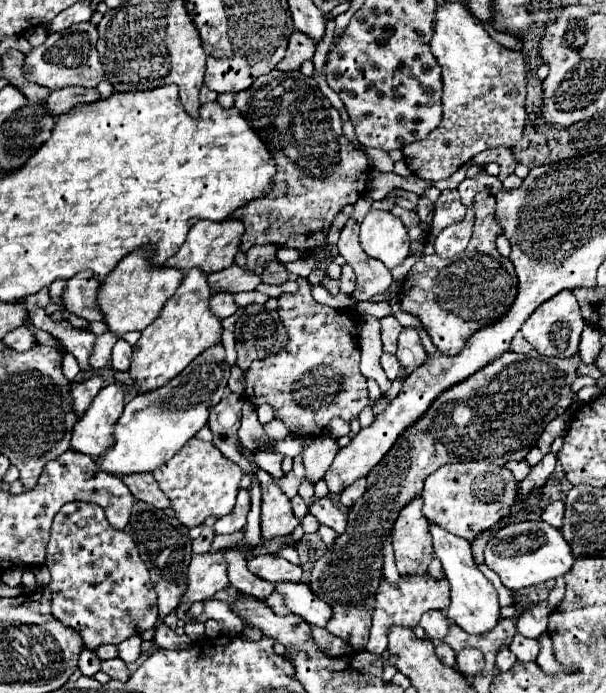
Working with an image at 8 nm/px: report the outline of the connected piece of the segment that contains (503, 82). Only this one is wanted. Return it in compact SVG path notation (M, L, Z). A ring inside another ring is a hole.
M443 2L435 10L433 20L433 38L429 42L431 54L437 58L443 70L443 118L441 124L423 140L411 142L403 148L405 164L409 170L423 178L423 180L443 180L449 178L455 170L459 170L465 162L487 148L497 146L515 146L525 128L525 96L527 96L527 82L525 82L525 60L519 50L509 50L495 42L487 30L473 18L471 10L461 2Z

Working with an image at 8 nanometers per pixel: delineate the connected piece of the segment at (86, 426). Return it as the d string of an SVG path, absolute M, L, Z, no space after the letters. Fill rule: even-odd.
M113 382L95 396L89 410L75 424L73 438L71 438L73 452L99 458L115 444L113 426L123 414L123 406L125 406L123 392L125 386Z

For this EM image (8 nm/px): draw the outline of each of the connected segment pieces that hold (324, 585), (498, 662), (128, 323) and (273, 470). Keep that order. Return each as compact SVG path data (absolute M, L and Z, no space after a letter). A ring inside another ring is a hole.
M539 352L529 354L503 354L491 366L485 366L483 370L475 372L471 378L461 382L459 386L453 386L451 390L445 390L429 408L429 412L409 426L395 446L389 450L389 454L369 472L367 476L367 490L361 496L361 500L355 502L355 506L349 510L349 528L347 534L341 534L335 544L329 548L329 552L317 560L313 566L309 588L315 596L323 598L333 608L333 618L327 626L327 630L339 638L343 638L353 648L365 648L369 640L371 630L371 614L375 604L375 590L379 586L381 570L383 570L383 538L391 534L391 528L395 524L395 518L399 510L415 496L421 494L423 482L429 474L439 470L443 464L453 462L499 462L507 464L511 460L523 460L527 452L535 446L539 436L543 434L547 424L537 422L551 422L559 414L563 414L571 406L571 382L575 380L575 370L581 364L579 354L571 358L547 358Z
M499 650L497 652L497 658L495 658L495 666L499 668L499 670L509 670L513 664L517 662L517 658L515 658L515 654L511 652L511 650Z
M137 250L129 256L125 256L115 270L103 280L101 288L99 288L99 310L105 316L105 324L109 328L109 332L123 336L127 332L141 332L145 330L149 324L153 324L159 316L159 312L163 310L165 302L175 294L175 290L179 288L181 280L183 280L183 272L175 270L175 268L157 268L153 264L147 264L151 260L149 256L151 252L147 250Z
M271 452L271 454L255 454L253 462L255 462L255 466L269 472L275 480L281 480L285 476L283 470L281 470L281 462L283 462L281 454L275 454L275 452Z

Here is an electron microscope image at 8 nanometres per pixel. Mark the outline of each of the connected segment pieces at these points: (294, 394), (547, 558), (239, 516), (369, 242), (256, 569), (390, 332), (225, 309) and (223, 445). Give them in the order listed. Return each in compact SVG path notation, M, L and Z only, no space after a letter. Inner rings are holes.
M299 278L297 284L299 290L295 294L281 294L277 298L279 316L289 336L285 350L251 364L247 370L245 398L255 406L271 404L275 418L281 420L291 434L305 438L323 434L335 416L349 422L371 402L365 376L359 374L361 352L357 346L355 320L343 310L317 304L307 278Z
M521 520L509 522L491 534L485 548L485 564L501 578L503 586L517 592L527 586L537 586L549 578L559 578L567 574L573 566L573 554L561 532L543 520Z
M239 490L237 494L237 504L235 504L235 510L223 518L219 518L215 522L215 534L231 534L231 532L237 532L237 530L243 530L245 528L245 522L247 522L247 514L249 514L249 506L251 506L251 498L249 498L249 492L247 490Z
M371 210L361 224L359 242L367 256L381 260L389 270L409 256L407 228L391 212Z
M259 556L253 558L247 568L261 580L279 584L279 582L301 582L301 566L295 566L291 562L287 562L285 558L267 558L267 556Z
M385 316L381 318L381 340L383 340L383 352L397 352L397 336L399 330L403 330L403 326L393 318L393 316Z
M213 294L209 300L209 310L217 316L217 318L227 318L233 316L237 312L237 304L233 302L231 294Z
M229 394L211 410L209 418L209 428L213 432L213 446L233 460L235 464L241 466L243 472L251 472L251 462L247 462L245 454L239 454L239 440L237 440L237 430L241 422L241 408L245 404L245 398L241 394Z

